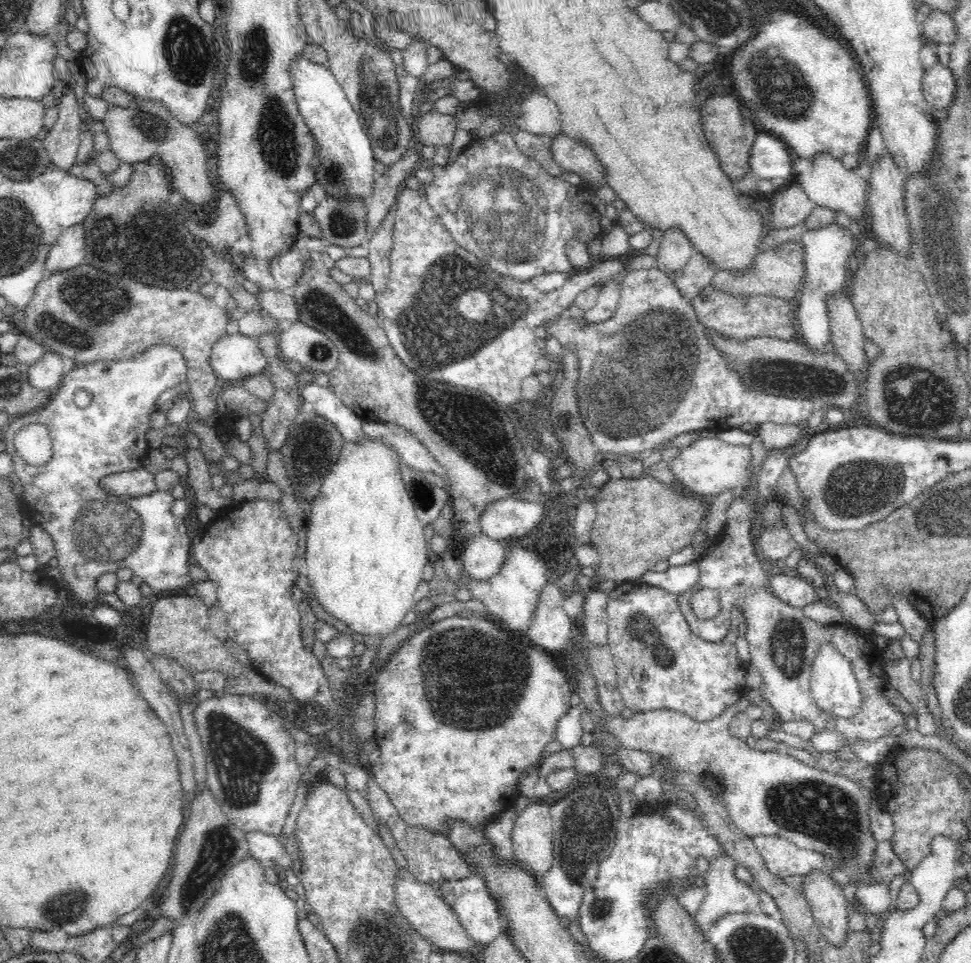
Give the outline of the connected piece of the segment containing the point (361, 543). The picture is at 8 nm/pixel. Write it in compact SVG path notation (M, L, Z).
M365 436L365 440L362 443L344 442L338 460L336 460L332 470L330 470L328 476L323 480L318 496L316 496L313 500L314 502L307 508L305 563L303 566L305 567L304 572L307 575L311 590L314 593L313 598L316 598L318 604L330 616L334 616L336 620L345 622L350 630L354 630L356 634L362 634L362 636L380 636L380 638L384 638L385 636L390 636L392 632L395 632L396 628L402 624L406 613L414 609L414 593L423 581L424 566L433 557L428 542L429 531L419 522L416 510L414 509L414 502L404 488L398 469L400 463L403 463L401 462L400 455L388 443L384 443L380 439L370 440Z

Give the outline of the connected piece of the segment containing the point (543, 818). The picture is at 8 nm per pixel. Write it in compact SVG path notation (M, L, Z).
M534 800L516 817L511 834L512 861L542 877L553 864L553 822L549 806Z

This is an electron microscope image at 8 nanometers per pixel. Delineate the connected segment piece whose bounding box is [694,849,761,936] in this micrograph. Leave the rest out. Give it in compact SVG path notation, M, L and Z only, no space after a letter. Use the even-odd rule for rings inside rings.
M723 849L723 854L720 857L715 857L708 862L710 863L709 870L699 876L706 887L706 896L694 917L696 927L704 933L704 936L707 936L709 929L726 914L761 913L759 891L757 888L755 886L748 886L746 882L737 880L734 875L738 864L734 861L734 857L730 857Z

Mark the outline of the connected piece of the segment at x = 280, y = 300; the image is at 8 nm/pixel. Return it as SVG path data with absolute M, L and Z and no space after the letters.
M257 285L257 301L260 307L283 325L300 322L295 298L290 293L266 289Z

